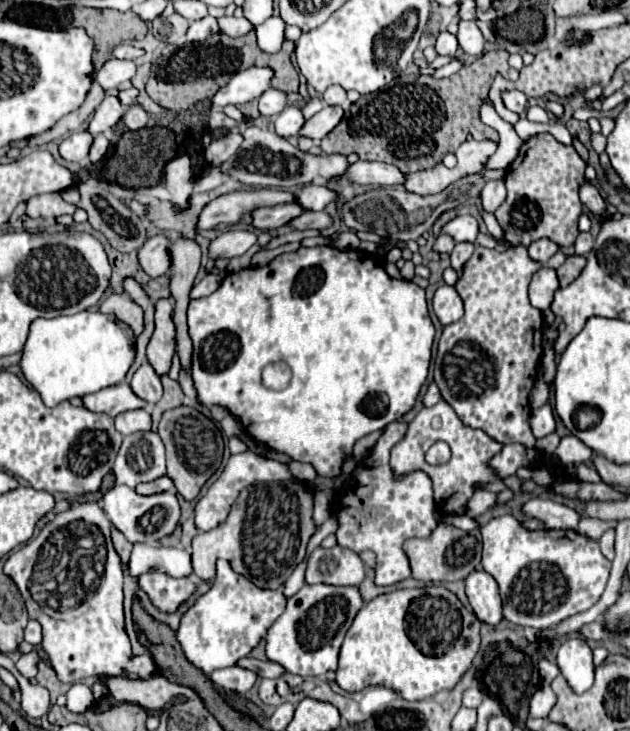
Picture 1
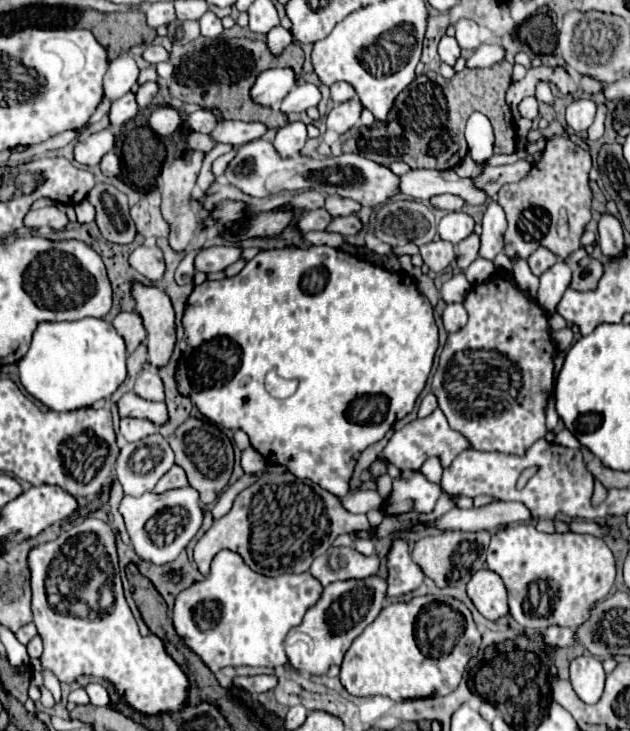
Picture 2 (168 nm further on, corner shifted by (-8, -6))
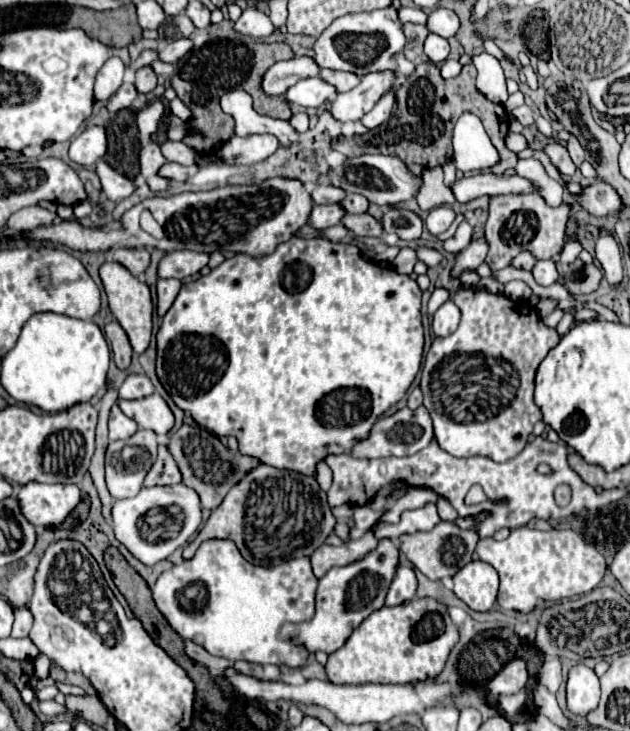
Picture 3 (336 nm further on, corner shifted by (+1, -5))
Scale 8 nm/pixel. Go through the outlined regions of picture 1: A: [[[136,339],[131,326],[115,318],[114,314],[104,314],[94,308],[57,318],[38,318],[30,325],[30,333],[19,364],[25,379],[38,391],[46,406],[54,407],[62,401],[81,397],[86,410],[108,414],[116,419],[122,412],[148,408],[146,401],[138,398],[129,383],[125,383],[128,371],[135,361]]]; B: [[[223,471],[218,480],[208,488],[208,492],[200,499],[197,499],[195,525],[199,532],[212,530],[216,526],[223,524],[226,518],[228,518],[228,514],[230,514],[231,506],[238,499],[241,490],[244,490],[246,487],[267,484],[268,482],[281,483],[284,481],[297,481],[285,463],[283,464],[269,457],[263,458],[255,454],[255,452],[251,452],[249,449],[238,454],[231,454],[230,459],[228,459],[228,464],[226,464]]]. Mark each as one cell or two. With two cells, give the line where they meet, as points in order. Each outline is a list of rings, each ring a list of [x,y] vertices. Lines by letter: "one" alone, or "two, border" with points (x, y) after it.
A: two, border (124, 383), (120, 382), (110, 385), (97, 391), (86, 393), (81, 397)
B: one

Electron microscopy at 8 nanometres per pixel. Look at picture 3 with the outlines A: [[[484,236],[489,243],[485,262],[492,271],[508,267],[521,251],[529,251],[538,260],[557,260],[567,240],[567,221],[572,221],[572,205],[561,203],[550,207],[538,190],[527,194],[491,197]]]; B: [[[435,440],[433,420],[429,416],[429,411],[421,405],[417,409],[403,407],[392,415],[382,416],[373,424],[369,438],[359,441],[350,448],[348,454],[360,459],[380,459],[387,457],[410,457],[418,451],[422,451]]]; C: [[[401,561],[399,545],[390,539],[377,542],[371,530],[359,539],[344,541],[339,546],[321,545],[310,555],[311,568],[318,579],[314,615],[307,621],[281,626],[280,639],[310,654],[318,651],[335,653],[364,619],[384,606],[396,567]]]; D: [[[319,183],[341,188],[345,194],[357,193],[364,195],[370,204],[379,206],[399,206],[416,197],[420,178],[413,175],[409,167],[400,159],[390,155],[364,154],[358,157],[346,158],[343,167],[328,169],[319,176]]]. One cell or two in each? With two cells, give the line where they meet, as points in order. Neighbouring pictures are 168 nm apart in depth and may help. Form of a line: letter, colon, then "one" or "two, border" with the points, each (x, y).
A: one
B: one
C: two, border (378, 542), (376, 547), (360, 560), (345, 566), (333, 566), (318, 580)
D: one

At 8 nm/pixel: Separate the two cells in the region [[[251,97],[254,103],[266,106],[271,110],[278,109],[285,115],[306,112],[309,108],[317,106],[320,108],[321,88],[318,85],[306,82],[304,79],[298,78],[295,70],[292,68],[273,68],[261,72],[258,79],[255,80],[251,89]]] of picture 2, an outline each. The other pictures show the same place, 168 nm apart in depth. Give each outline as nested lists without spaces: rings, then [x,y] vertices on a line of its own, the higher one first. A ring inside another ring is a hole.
[[[273,68],[261,72],[251,89],[254,103],[271,110],[279,109],[279,104],[298,83],[292,68]]]
[[[298,78],[298,83],[279,104],[278,110],[285,113],[285,115],[292,114],[293,112],[306,112],[306,110],[313,106],[320,108],[321,99],[323,99],[323,95],[318,85]]]

